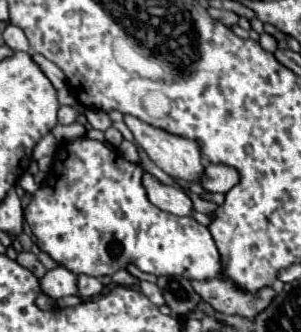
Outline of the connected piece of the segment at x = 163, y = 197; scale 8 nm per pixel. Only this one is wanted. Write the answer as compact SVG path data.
M152 174L144 176L144 188L148 192L148 198L152 204L156 204L160 210L170 212L174 216L192 216L194 206L188 194L174 186L166 186L160 180L156 180Z

